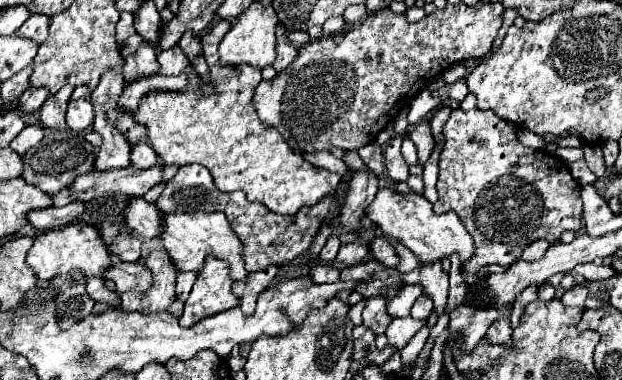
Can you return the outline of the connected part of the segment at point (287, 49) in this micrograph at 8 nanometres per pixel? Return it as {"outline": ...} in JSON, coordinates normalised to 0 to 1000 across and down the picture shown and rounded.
{"outline":[[[453,111],[453,116],[447,116],[444,137],[447,137],[447,153],[444,153],[444,163],[441,163],[437,174],[441,174],[447,189],[450,189],[450,184],[460,184],[460,179],[469,168],[469,158],[476,153],[476,142],[479,142],[476,121],[466,116],[466,111]]]}

